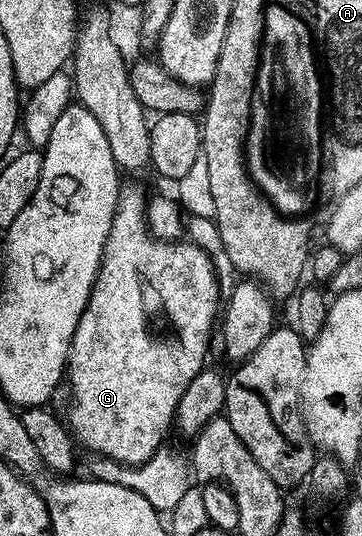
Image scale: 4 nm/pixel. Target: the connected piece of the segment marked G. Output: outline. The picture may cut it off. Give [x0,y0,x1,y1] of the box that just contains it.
[65,189,221,466]

